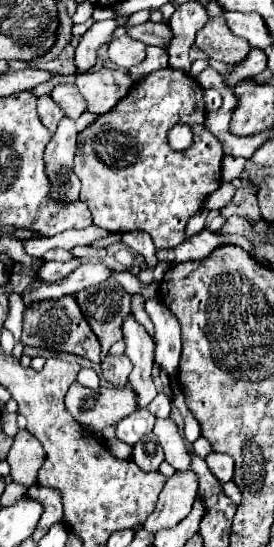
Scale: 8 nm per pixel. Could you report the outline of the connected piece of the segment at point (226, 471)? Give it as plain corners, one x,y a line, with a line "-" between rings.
211,452
205,458
205,462
211,468
211,472
217,476
219,482
229,482
231,480
231,476
233,476
233,460
231,460
231,456

